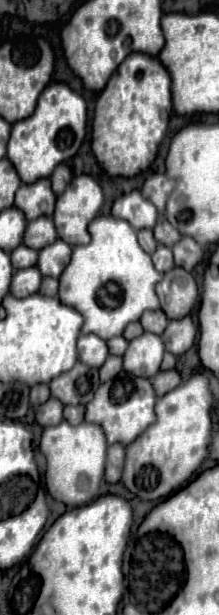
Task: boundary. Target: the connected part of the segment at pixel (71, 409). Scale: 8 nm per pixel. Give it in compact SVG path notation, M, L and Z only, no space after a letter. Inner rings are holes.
M66 406L64 408L64 418L70 424L80 424L84 420L84 406Z

